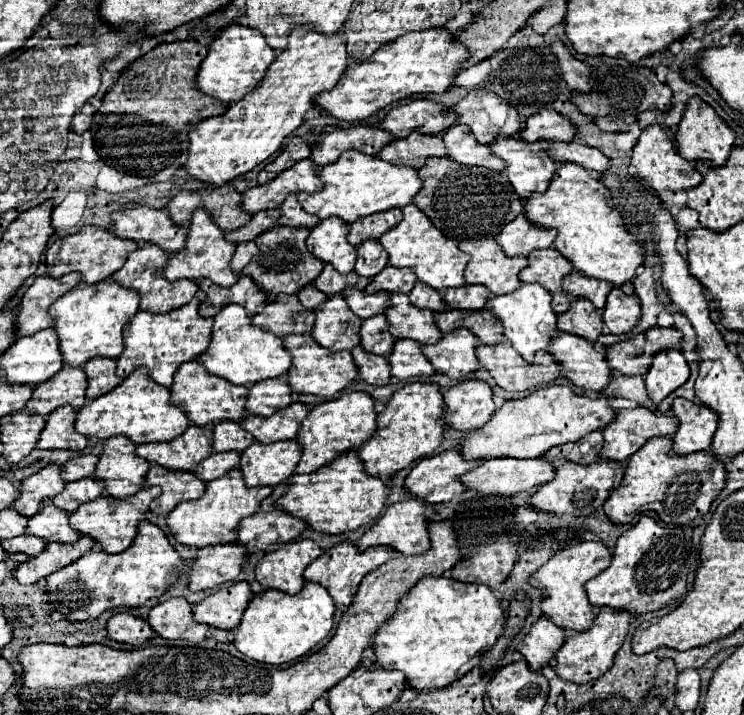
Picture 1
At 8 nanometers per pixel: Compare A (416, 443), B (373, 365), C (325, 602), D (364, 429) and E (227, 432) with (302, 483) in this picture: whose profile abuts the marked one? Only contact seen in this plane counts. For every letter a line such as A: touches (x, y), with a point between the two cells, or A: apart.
A: touches (365, 470)
B: apart
C: apart
D: touches (326, 463)
E: apart

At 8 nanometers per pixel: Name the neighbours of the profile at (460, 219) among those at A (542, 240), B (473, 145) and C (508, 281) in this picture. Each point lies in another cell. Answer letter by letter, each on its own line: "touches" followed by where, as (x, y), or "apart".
A: touches (508, 223)
B: touches (474, 165)
C: touches (476, 238)

